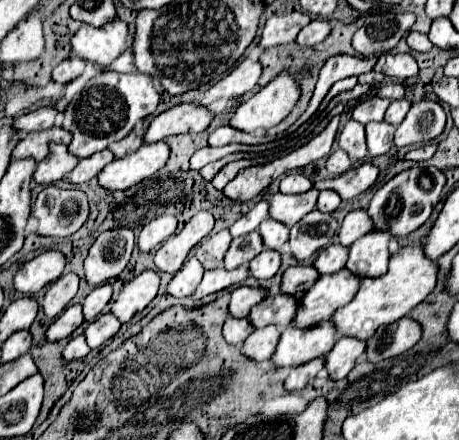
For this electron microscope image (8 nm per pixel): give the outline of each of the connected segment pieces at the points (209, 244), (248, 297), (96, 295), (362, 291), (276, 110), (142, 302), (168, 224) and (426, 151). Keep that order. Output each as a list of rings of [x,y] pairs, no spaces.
[[[221,229],[219,233],[207,237],[205,241],[201,241],[195,249],[195,257],[201,261],[201,265],[205,269],[215,269],[215,267],[223,267],[221,261],[227,253],[231,245],[231,233],[229,229]]]
[[[239,287],[231,293],[229,301],[229,315],[231,317],[247,317],[249,309],[263,301],[267,297],[265,289],[251,289],[251,287]]]
[[[105,283],[105,285],[101,285],[101,287],[95,287],[95,289],[85,297],[85,301],[81,303],[81,305],[83,305],[85,323],[93,321],[93,319],[107,307],[107,303],[109,303],[109,299],[111,299],[111,293],[113,293],[111,285]]]
[[[401,247],[389,261],[389,271],[377,279],[365,279],[359,285],[353,301],[333,313],[333,323],[337,333],[343,337],[355,337],[367,341],[381,325],[391,325],[397,319],[405,317],[415,305],[419,305],[437,283],[437,265],[435,261],[423,255],[423,247]]]
[[[281,73],[251,99],[243,101],[231,117],[229,125],[247,133],[275,127],[291,113],[297,97],[299,89],[295,85],[295,79],[287,73]]]
[[[143,271],[141,275],[137,275],[133,281],[129,281],[121,289],[117,301],[111,307],[111,313],[121,323],[131,321],[131,317],[135,313],[143,311],[155,299],[157,289],[159,289],[159,283],[161,283],[159,273],[155,273],[155,271]]]
[[[161,215],[161,217],[149,221],[141,229],[137,245],[141,251],[151,251],[153,247],[157,247],[165,239],[169,239],[175,233],[175,229],[177,229],[177,219],[173,215]]]
[[[427,143],[427,145],[423,145],[423,147],[417,147],[417,149],[409,151],[409,153],[405,155],[405,159],[407,159],[407,161],[417,161],[417,163],[421,163],[421,161],[431,159],[433,153],[435,153],[435,149],[437,149],[435,143]]]

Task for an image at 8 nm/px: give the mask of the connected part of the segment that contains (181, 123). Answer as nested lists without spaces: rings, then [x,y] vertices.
[[[183,103],[175,105],[157,117],[153,117],[149,129],[143,135],[145,143],[157,143],[167,139],[169,135],[179,135],[179,133],[201,133],[209,127],[213,119],[213,113],[201,105],[195,103]]]

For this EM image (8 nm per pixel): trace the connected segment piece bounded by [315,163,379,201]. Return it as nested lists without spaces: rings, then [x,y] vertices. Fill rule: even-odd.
[[[363,163],[359,167],[349,169],[349,173],[343,173],[341,177],[333,177],[333,179],[325,179],[325,181],[317,181],[315,189],[323,191],[323,189],[333,189],[339,193],[339,197],[343,201],[349,201],[357,195],[361,195],[363,191],[367,191],[375,179],[377,179],[379,169],[371,163]]]

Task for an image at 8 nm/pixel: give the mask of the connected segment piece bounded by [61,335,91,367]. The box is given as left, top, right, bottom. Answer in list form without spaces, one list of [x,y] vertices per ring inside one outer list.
[[[83,335],[73,337],[73,339],[67,343],[67,347],[63,349],[63,353],[61,353],[61,365],[65,367],[65,365],[69,365],[69,363],[73,363],[73,361],[79,361],[79,359],[83,359],[89,351],[91,351],[91,349],[85,345],[85,337],[83,337]]]

